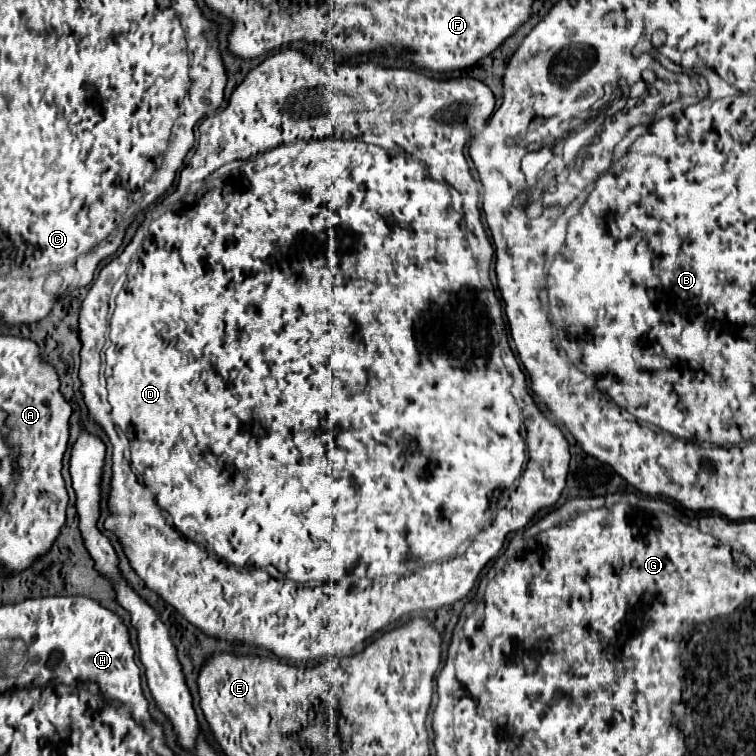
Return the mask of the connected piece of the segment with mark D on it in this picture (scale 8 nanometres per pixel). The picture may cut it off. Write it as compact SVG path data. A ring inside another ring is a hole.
M329 46L329 49L330 49L330 50L329 50L329 51L321 51L321 52L322 52L322 53L313 53L313 56L312 56L312 57L309 57L309 56L308 56L308 55L304 55L304 53L302 53L302 51L298 51L298 49L286 49L286 51L280 51L280 53L276 53L276 55L272 55L272 57L268 57L268 59L266 59L266 61L262 61L262 63L260 63L260 65L258 65L258 67L256 67L256 69L252 69L252 71L250 71L250 73L248 73L248 75L246 75L246 79L244 79L244 81L242 81L242 83L240 83L240 85L238 85L238 87L236 87L236 89L234 89L234 93L232 93L232 97L230 97L230 101L228 101L228 107L226 107L226 109L224 109L224 111L222 111L222 113L216 113L216 115L212 115L212 117L206 117L206 119L204 119L204 121L202 121L202 125L200 125L200 139L198 139L198 145L196 145L196 149L194 149L194 153L192 153L192 157L190 157L190 161L188 161L188 163L186 163L186 167L184 167L184 169L182 169L182 171L180 171L180 179L178 179L178 187L176 187L176 195L180 195L180 197L182 197L182 193L186 193L186 189L188 189L188 187L190 187L190 185L192 185L192 183L198 183L198 181L202 181L202 179L204 179L204 177L208 177L208 175L210 175L210 173L212 173L212 171L216 171L216 169L218 169L218 167L222 167L222 165L223 165L223 166L224 166L224 168L225 168L225 171L226 171L226 173L224 173L224 175L222 175L222 177L212 177L212 179L210 179L210 181L204 181L204 183L202 183L202 185L200 185L200 189L198 189L198 191L196 191L196 193L194 193L194 195L192 195L192 197L184 197L184 199L180 199L180 201L176 201L176 203L172 203L172 207L168 207L168 209L166 209L166 211L164 211L164 213L162 213L162 215L160 215L160 217L158 217L158 219L154 219L154 221L152 221L152 223L150 223L150 235L148 235L148 237L146 237L146 241L144 241L144 245L142 245L142 243L143 243L143 240L144 240L144 237L145 237L145 235L144 235L144 231L143 231L143 229L142 229L142 226L140 226L140 227L139 227L139 228L138 228L138 230L137 230L137 232L136 232L136 234L135 234L135 236L134 236L134 237L133 237L133 238L132 238L132 240L131 240L131 241L130 241L130 242L129 242L129 244L128 244L128 247L126 247L126 249L124 249L124 251L122 251L122 255L118 255L118 257L114 257L114 259L112 259L112 261L110 261L110 263L106 263L106 265L104 265L104 267L102 267L102 271L100 271L100 275L98 275L98 279L96 279L96 281L94 281L94 283L92 283L92 287L90 287L90 291L88 291L88 295L86 295L86 299L84 299L84 301L82 301L82 311L80 311L80 319L78 319L78 321L80 321L80 341L82 341L82 351L80 351L80 359L82 359L82 363L80 363L80 371L78 371L78 377L80 377L80 381L82 381L82 385L80 385L80 393L82 393L82 397L84 397L84 403L86 403L86 407L88 407L88 415L90 415L90 419L92 419L92 421L94 421L94 423L96 423L96 425L98 425L98 427L102 427L102 431L104 431L104 433L106 433L106 435L108 435L108 439L110 439L110 443L112 443L112 481L110 481L110 497L108 497L108 509L110 509L110 513L112 513L112 515L114 515L114 517L110 517L110 521L108 521L108 519L106 519L106 521L104 521L104 527L106 527L106 529L108 529L108 531L112 531L112 533L114 533L114 535L116 535L116 537L118 537L118 543L120 543L120 545L122 545L122 549L124 549L124 553L126 553L126 557L128 557L128 559L130 559L130 563L132 563L132 567L134 567L134 571L136 571L136 573L138 573L138 575L140 575L140 577L142 577L142 581L144 581L144 583L146 583L146 587L148 587L148 589L152 589L152 591L154 591L154 593L158 593L158 595L160 595L160 597L162 597L162 599L164 599L164 601L166 601L166 603L168 603L168 605L172 605L172 607L174 607L174 609L176 609L176 611L178 611L178 613L180 613L180 615L182 615L182 617L184 617L184 619L188 619L188 621L190 621L190 623L192 623L192 625L196 625L196 627L198 627L198 629L202 629L202 631L204 631L204 633L208 633L208 635L212 635L212 637L220 637L220 639L226 639L226 641L244 641L244 643L248 643L248 645L256 645L256 647L266 647L266 649L268 649L268 651L272 651L272 653L274 653L274 655L278 655L278 657L282 657L282 659L290 659L290 661L302 661L302 663L308 663L308 661L320 661L320 659L326 659L326 657L328 657L328 655L330 655L330 657L348 657L348 655L352 655L352 653L356 653L356 651L360 651L360 649L362 649L362 647L364 647L364 643L366 643L366 639L370 639L370 637L372 637L372 635L374 635L374 633L378 633L378 631L380 631L380 629L386 629L386 627L388 627L388 625L392 625L392 623L394 623L394 621L398 621L398 619L400 619L400 617L404 617L404 615L420 615L420 613L422 613L422 611L436 611L436 609L440 609L440 607L442 607L442 605L452 605L452 603L456 603L456 601L460 601L460 599L464 599L464 597L466 597L466 595L468 595L468 593L470 593L470 591L472 591L472 589L474 589L474 583L476 583L476 579L478 579L478 575L480 575L480 571L482 571L482 569L484 569L484 565L486 565L486 563L488 563L488 561L490 561L490 559L492 559L492 557L494 557L494 555L496 555L496 553L498 553L498 551L500 551L500 549L502 549L502 547L503 547L503 545L504 545L504 542L505 542L505 539L506 539L506 536L507 536L507 535L508 535L508 534L509 534L509 533L512 533L512 531L518 531L518 529L522 529L522 527L526 527L526 525L528 525L528 523L530 523L530 520L531 520L531 519L532 519L532 518L533 518L533 517L534 517L534 516L535 516L535 514L536 514L536 513L537 513L537 512L539 512L539 511L540 511L540 510L541 510L541 509L544 509L544 508L548 508L548 507L552 507L552 506L553 506L553 505L555 505L555 503L556 503L556 501L558 501L558 499L560 499L560 493L562 493L562 489L564 489L564 487L566 487L566 475L568 475L568 465L570 465L570 453L568 453L568 441L566 441L566 439L564 439L564 435L562 435L562 431L560 431L560 429L558 429L558 427L556 427L556 425L554 425L554 423L552 423L552 421L548 421L548 419L546 419L546 417L544 417L544 415L542 415L542 413L540 413L540 409L538 409L538 405L536 405L536 403L534 403L534 399L532 399L532 395L530 395L530 393L528 393L528 391L526 391L526 377L524 377L524 373L522 373L522 369L520 369L520 365L518 365L518 361L516 361L516 357L514 357L514 353L512 353L512 349L510 349L510 347L508 347L508 337L506 337L506 327L504 327L504 319L502 319L502 307L501 307L501 304L500 304L500 301L498 301L498 299L496 299L496 292L495 292L495 289L494 289L494 286L493 286L493 284L492 284L492 282L491 282L491 280L490 280L490 279L488 279L488 277L489 277L489 272L490 272L490 266L491 266L491 263L492 263L492 261L493 261L493 260L494 260L494 254L495 254L495 251L494 251L494 247L493 247L493 245L492 245L492 243L491 243L491 242L490 242L490 239L489 239L489 238L488 238L488 235L486 235L486 231L484 231L484 227L482 227L482 225L480 225L480 211L478 211L478 185L476 185L476 181L474 181L474 179L472 179L472 175L470 175L470 167L468 167L468 161L466 161L466 157L464 157L464 147L466 147L466 143L468 143L468 139L470 139L470 137L472 137L472 133L474 133L474 127L478 127L478 125L484 125L484 123L486 123L486 121L488 121L488 117L490 117L490 115L492 115L492 111L494 111L494 95L492 95L492 91L490 91L490 89L488 89L488 87L486 87L486 85L484 85L484 83L482 83L482 81L478 81L478 79L474 79L474 77L444 77L444 79L442 79L442 77L440 77L440 79L436 79L436 77L430 77L430 75L426 75L426 73L420 73L420 71L418 71L418 69L416 69L416 68L412 68L412 67L410 67L410 66L403 66L403 67L388 67L388 68L387 68L387 67L386 67L386 68L385 68L385 67L382 67L382 65L378 65L378 63L370 63L370 61L368 61L368 63L360 63L360 65L350 65L350 63L338 63L338 61L336 61L336 59L335 59L335 57L334 57L334 55L333 55L333 53L332 53L332 51L331 51L331 46ZM452 197L458 197L458 211L456 211L456 209L454 209L454 203L452 203ZM127 269L128 269L128 281L126 281L126 283L124 283L124 287L122 287L122 291L120 291L120 293L118 293L118 297L116 297L116 309L114 309L114 307L115 307L115 306L114 306L114 303L113 303L113 302L111 302L111 304L109 304L109 312L108 312L108 295L110 295L110 294L111 294L111 291L112 291L112 288L113 288L113 285L114 285L114 283L116 283L116 281L118 281L118 279L119 279L119 278L120 278L120 277L121 277L121 276L122 276L122 275L123 275L123 274L124 274L124 273L126 273L126 272L127 272ZM111 316L112 316L112 325L110 325L110 327L112 327L112 329L110 329L110 341L112 341L112 343L110 343L110 347L108 347L108 349L106 349L106 371L104 371L104 370L105 370L105 366L104 366L104 362L103 362L103 360L102 360L102 357L101 357L101 366L100 366L100 356L101 356L101 353L100 353L100 349L102 349L102 345L105 345L105 342L106 342L106 339L105 339L105 333L106 333L106 331L107 331L107 323L108 323L108 325L109 325L109 324L110 324L110 317L111 317ZM112 419L114 419L114 423L116 423L116 425L118 425L118 427L120 427L120 429L122 429L122 431L124 431L124 435L126 435L126 439L128 439L128 441L130 441L130 455L132 455L132 467L134 467L134 469L136 469L136 471L138 471L138 473L140 473L140 475L142 475L142 479L144 479L144 485L146 485L146 487L148 487L148 489L150 489L150 491L152 491L152 493L154 493L154 495L152 495L152 493L150 493L150 491L148 491L148 489L146 489L146 487L144 487L144 485L140 485L140 483L138 483L138 481L136 481L136 475L134 475L134 473L132 473L132 469L130 469L130 463L128 463L128 461L126 461L126 459L124 459L124 447L123 447L123 444L122 444L122 441L120 441L120 437L118 437L118 433L117 433L117 430L116 430L116 426L115 426L115 424L114 424L114 423L112 423ZM158 505L160 505L160 507L162 507L162 509L166 509L166 511L168 511L168 513L170 513L170 515L172 515L172 519L174 519L174 525L176 525L176 529L178 529L178 531L180 531L180 533L178 533L178 531L176 531L176 529L174 529L174 525L170 525L170 523L168 523L168 519L166 519L166 513L164 513L164 511L162 511L162 509L160 509L160 507L158 507Z

